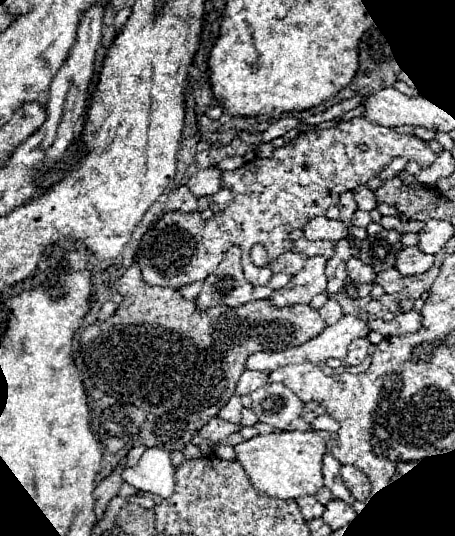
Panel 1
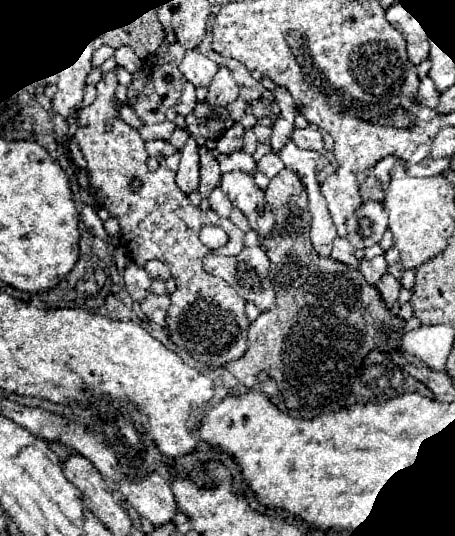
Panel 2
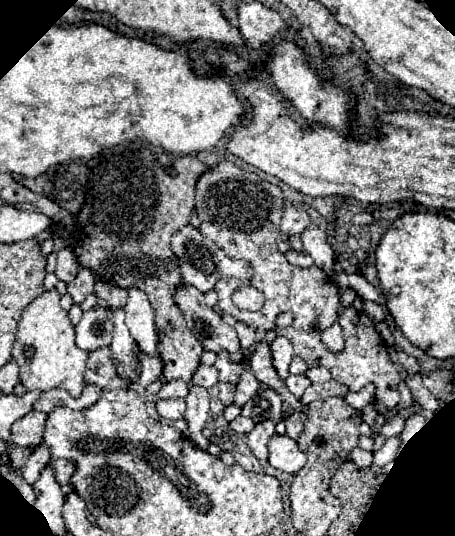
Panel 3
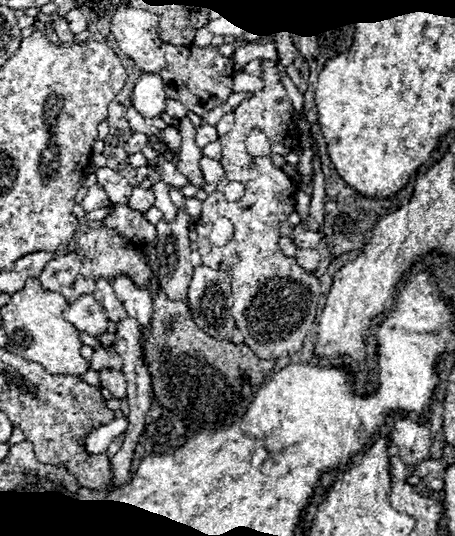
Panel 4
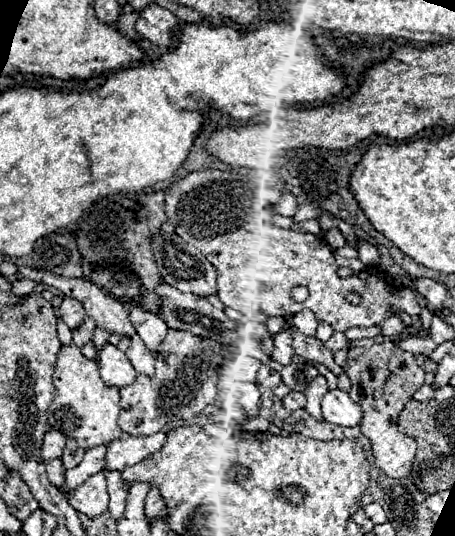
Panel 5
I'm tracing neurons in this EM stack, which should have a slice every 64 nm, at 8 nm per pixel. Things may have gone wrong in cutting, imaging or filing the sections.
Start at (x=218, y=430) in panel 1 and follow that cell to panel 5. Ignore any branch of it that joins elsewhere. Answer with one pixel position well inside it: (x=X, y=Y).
(x=72, y=313)

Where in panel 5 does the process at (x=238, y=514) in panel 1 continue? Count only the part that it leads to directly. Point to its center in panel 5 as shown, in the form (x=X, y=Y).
(x=17, y=346)

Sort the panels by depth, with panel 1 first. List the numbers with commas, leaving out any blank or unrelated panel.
1, 2, 3, 4, 5

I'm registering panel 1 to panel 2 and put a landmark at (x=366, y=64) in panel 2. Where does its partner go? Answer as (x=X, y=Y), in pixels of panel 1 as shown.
(x=432, y=405)

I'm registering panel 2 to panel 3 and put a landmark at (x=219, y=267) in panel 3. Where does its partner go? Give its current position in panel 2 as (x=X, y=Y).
(x=235, y=270)

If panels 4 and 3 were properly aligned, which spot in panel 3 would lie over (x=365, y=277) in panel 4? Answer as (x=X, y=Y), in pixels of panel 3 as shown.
(x=325, y=169)

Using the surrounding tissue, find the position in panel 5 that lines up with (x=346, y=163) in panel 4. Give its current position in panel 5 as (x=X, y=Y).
(x=377, y=208)

